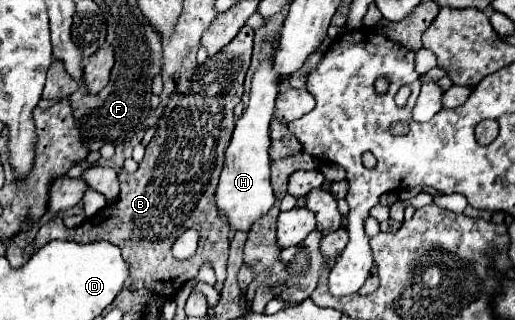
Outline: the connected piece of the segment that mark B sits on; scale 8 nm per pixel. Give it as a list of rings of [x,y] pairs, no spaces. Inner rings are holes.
[[[244,26],[240,32],[238,32],[238,36],[226,46],[226,48],[222,48],[222,52],[218,52],[218,56],[214,56],[214,58],[208,58],[204,64],[200,64],[196,70],[192,70],[192,72],[182,72],[180,74],[180,78],[178,78],[178,82],[176,82],[176,90],[174,90],[174,94],[170,96],[170,102],[164,106],[164,114],[162,114],[162,118],[160,118],[160,122],[158,122],[158,134],[152,138],[152,142],[146,146],[146,156],[144,156],[144,160],[138,164],[138,170],[134,172],[134,174],[126,174],[126,172],[120,172],[118,174],[118,180],[120,180],[120,194],[118,194],[118,200],[116,200],[116,204],[108,204],[106,208],[102,208],[102,212],[98,212],[98,216],[94,216],[94,218],[88,218],[82,226],[76,226],[76,228],[66,228],[64,226],[64,222],[62,222],[62,218],[52,218],[48,224],[44,224],[44,226],[40,226],[40,230],[38,230],[38,234],[36,234],[36,238],[34,238],[34,242],[36,242],[36,250],[38,248],[42,248],[46,242],[52,242],[52,240],[74,240],[74,242],[96,242],[96,240],[108,240],[108,242],[112,242],[112,244],[116,244],[118,248],[122,248],[122,256],[126,256],[126,262],[130,264],[130,280],[126,282],[126,284],[130,284],[132,280],[144,280],[146,282],[146,286],[144,286],[144,294],[146,294],[146,300],[152,304],[154,302],[154,298],[160,294],[160,296],[164,296],[164,298],[170,298],[170,296],[174,296],[174,292],[178,292],[190,278],[194,278],[196,274],[198,274],[198,270],[204,266],[204,264],[210,264],[212,268],[214,268],[214,272],[216,272],[216,278],[220,280],[220,282],[224,282],[226,280],[226,260],[228,260],[228,246],[230,246],[230,240],[228,240],[228,224],[218,216],[218,212],[216,212],[216,208],[214,208],[214,188],[216,188],[216,184],[218,184],[218,176],[220,176],[220,170],[222,170],[222,164],[224,164],[224,150],[228,148],[228,144],[230,144],[230,138],[232,138],[232,132],[234,132],[234,124],[236,124],[236,120],[234,120],[234,114],[232,114],[232,110],[234,110],[234,106],[240,102],[240,98],[242,98],[242,92],[244,92],[244,76],[246,76],[246,72],[248,72],[248,68],[250,68],[250,58],[252,58],[252,44],[254,44],[254,28],[250,28],[250,26]],[[188,228],[196,228],[198,232],[200,232],[200,244],[198,244],[198,250],[196,250],[196,254],[192,256],[192,258],[188,258],[188,260],[176,260],[176,258],[172,258],[172,254],[170,254],[170,246],[172,246],[172,242],[174,242],[174,238],[176,236],[180,236],[184,230],[188,230]]]

